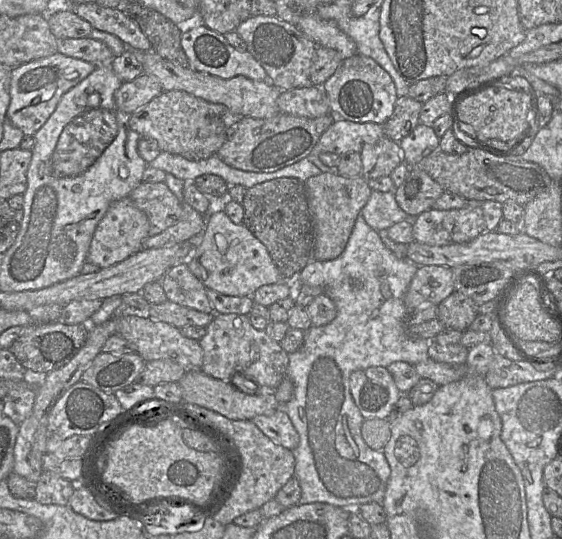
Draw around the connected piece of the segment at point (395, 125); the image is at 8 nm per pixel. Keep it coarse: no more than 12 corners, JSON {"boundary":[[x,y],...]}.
{"boundary":[[398,97],[384,134],[399,142],[420,123],[421,102]]}

